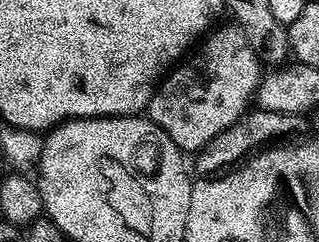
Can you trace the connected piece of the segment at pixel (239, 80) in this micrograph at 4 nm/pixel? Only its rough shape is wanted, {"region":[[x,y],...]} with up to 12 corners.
{"region":[[239,25],[206,37],[145,109],[187,154],[245,115],[261,61]]}

